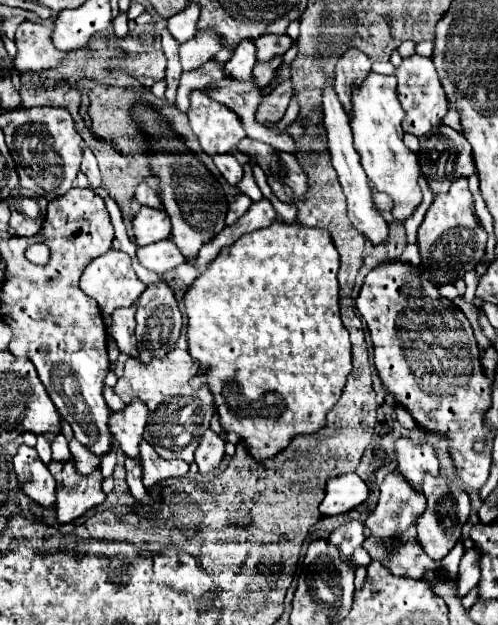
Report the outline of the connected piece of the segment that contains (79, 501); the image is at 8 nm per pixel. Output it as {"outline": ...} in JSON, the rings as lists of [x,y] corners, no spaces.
{"outline":[[[74,459],[50,461],[48,469],[56,479],[56,515],[60,523],[70,523],[82,517],[90,507],[104,503],[106,493],[102,491],[100,467],[90,475],[76,471]]]}

